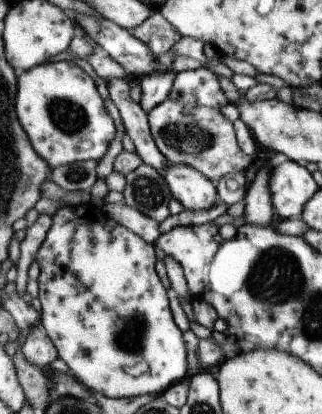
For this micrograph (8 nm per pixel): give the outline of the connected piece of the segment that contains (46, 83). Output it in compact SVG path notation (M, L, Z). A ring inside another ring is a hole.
M75 60L44 63L18 77L16 110L35 151L51 169L87 160L99 161L117 137L94 74Z

